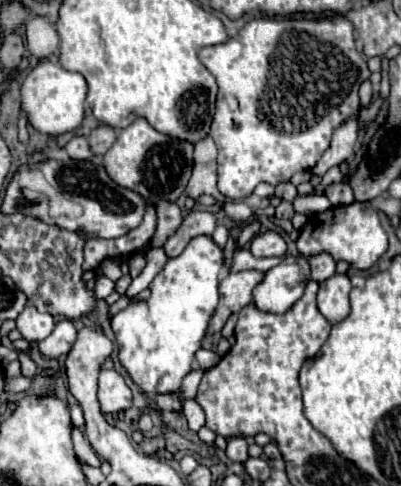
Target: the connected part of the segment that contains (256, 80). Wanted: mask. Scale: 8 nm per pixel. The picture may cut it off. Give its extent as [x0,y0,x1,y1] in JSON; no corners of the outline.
[198,16,370,200]

